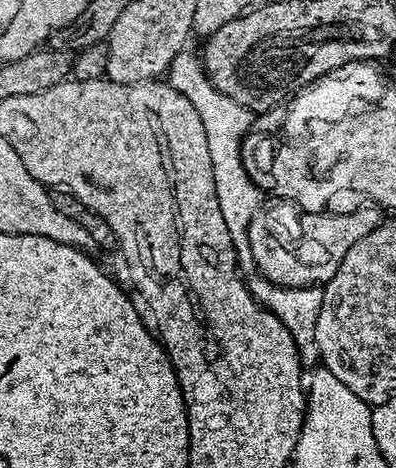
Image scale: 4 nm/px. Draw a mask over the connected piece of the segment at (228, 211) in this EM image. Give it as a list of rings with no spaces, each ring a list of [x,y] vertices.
[[[182,51],[167,70],[167,83],[179,95],[187,95],[199,111],[199,119],[203,119],[203,131],[207,131],[207,147],[211,151],[211,167],[215,171],[215,195],[219,195],[219,211],[223,211],[223,223],[227,223],[227,231],[231,235],[231,243],[237,252],[237,264],[244,274],[245,283],[251,295],[261,304],[261,308],[271,311],[287,331],[291,331],[291,339],[295,339],[295,347],[299,351],[302,366],[313,367],[318,364],[317,344],[315,343],[315,323],[319,323],[319,307],[323,307],[323,295],[316,285],[303,287],[283,287],[272,285],[269,280],[254,271],[253,256],[249,246],[249,220],[263,204],[263,194],[259,186],[247,175],[241,158],[241,139],[250,132],[251,114],[235,99],[227,99],[220,93],[205,74],[205,66],[190,51]]]

